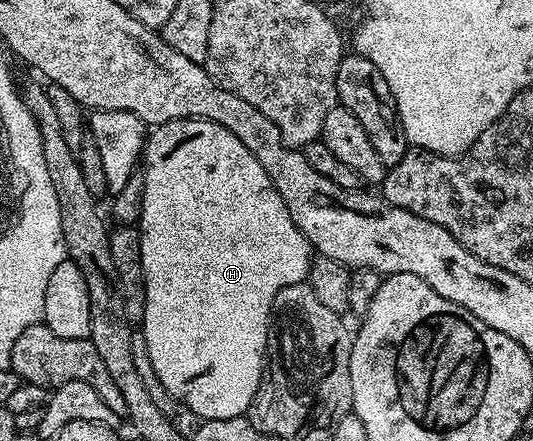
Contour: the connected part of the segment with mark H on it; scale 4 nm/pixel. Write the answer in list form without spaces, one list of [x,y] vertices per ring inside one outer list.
[[[177,118],[153,127],[146,139],[144,151],[144,208],[142,216],[136,225],[142,233],[140,236],[140,260],[144,268],[144,316],[140,330],[148,344],[152,367],[155,368],[160,383],[171,393],[171,396],[192,413],[199,414],[199,419],[224,420],[225,418],[241,418],[254,405],[254,398],[258,388],[264,381],[264,367],[268,362],[268,347],[270,345],[270,327],[272,325],[272,311],[276,292],[288,288],[297,282],[306,282],[312,261],[312,247],[310,241],[296,228],[280,192],[272,184],[268,172],[240,144],[228,128],[207,118]]]

